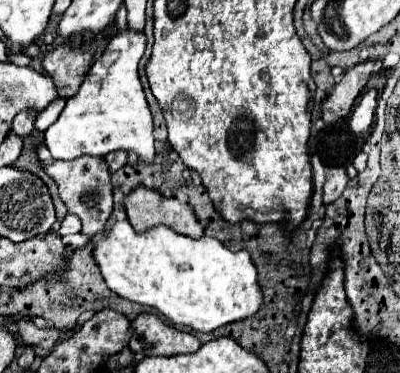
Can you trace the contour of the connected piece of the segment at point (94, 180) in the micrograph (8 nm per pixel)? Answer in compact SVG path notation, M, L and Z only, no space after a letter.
M83 156L73 162L51 162L51 164L39 162L39 164L57 182L59 198L63 200L67 210L81 218L83 222L81 232L87 238L93 238L95 234L103 232L103 226L113 212L113 184L111 184L111 172L105 164L105 158Z

